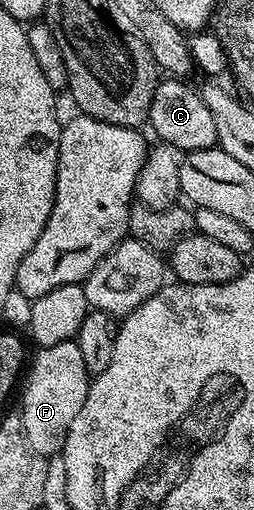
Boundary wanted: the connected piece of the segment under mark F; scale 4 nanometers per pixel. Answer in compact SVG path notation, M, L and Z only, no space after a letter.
M76 339L68 340L67 342L59 342L59 346L47 346L46 348L37 348L35 354L37 357L32 360L28 365L27 374L29 377L25 380L25 389L21 392L21 416L19 415L19 423L21 430L25 434L25 443L29 445L29 449L38 456L44 456L46 458L58 455L64 449L65 439L67 438L67 430L71 430L71 422L75 422L75 414L79 414L79 410L83 410L83 402L87 402L87 390L91 383L91 377L87 366L83 366L83 354L79 351Z

